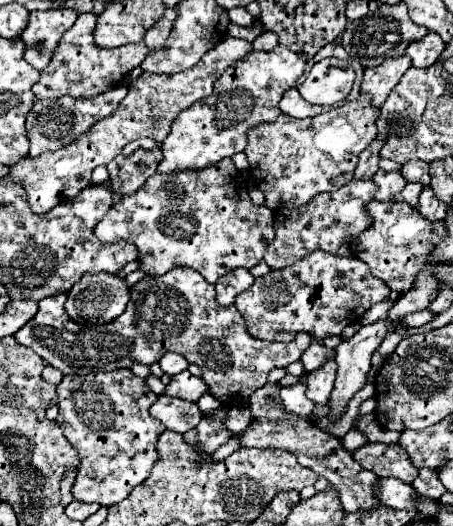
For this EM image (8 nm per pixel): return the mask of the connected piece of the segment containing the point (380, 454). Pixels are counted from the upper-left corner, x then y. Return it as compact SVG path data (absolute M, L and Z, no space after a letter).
M364 444L354 450L354 460L372 470L380 478L398 478L404 484L412 484L418 476L418 468L410 462L406 450L400 444Z

